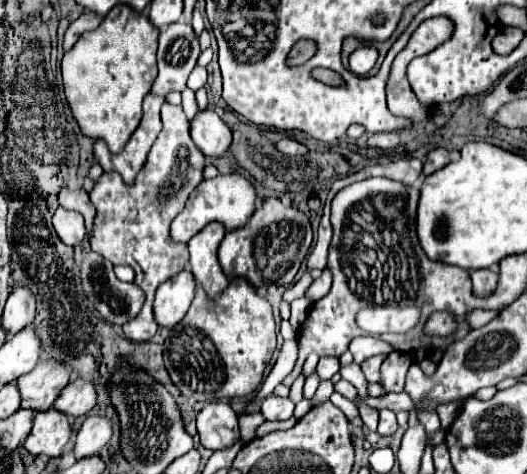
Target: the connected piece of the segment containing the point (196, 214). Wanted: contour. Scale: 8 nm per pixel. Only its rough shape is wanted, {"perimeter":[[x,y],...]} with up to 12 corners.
{"perimeter":[[238,173],[202,181],[172,223],[188,243],[218,221],[244,227],[256,191]]}

